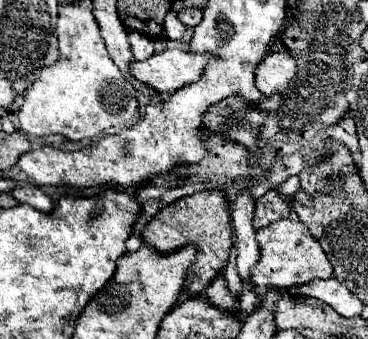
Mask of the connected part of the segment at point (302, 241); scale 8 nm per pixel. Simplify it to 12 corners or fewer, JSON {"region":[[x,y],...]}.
{"region":[[279,219],[257,233],[257,287],[331,279],[305,223]]}

